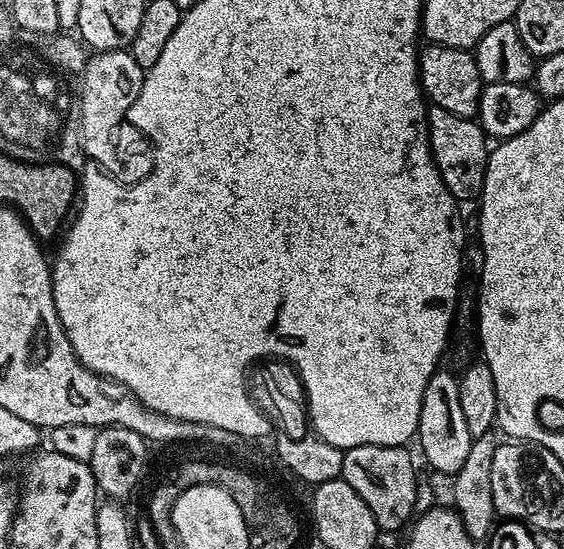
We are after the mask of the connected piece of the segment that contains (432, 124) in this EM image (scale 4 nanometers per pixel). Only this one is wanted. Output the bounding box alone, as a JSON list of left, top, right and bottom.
[426,105,488,203]

